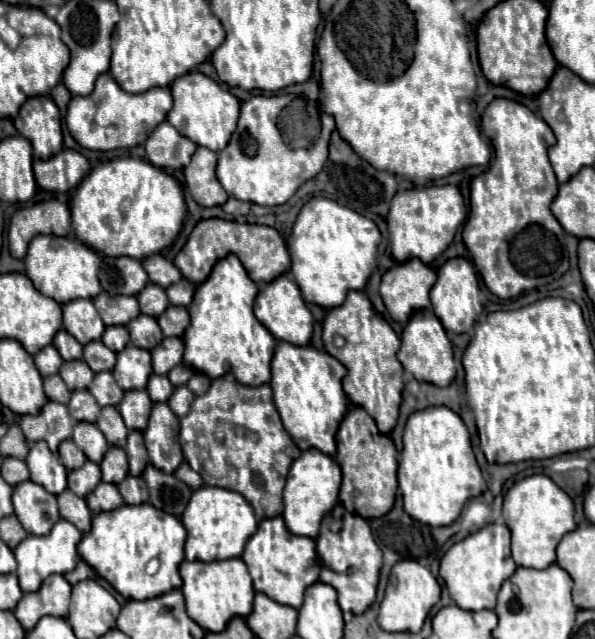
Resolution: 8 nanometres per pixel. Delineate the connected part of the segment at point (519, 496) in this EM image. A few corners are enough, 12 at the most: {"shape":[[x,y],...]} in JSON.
{"shape":[[547,475],[503,501],[519,567],[555,563],[573,531],[573,501]]}

